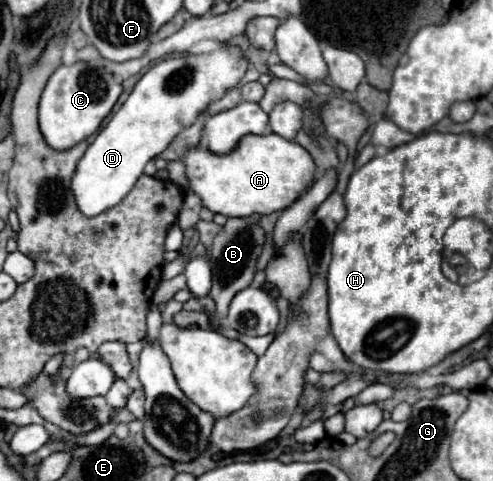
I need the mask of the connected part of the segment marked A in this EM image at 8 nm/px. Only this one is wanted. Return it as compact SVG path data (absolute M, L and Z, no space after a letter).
M275 133L269 135L245 135L237 143L237 149L233 153L217 155L209 149L203 149L201 145L189 147L183 157L185 163L185 177L187 177L187 191L195 193L203 207L207 207L211 213L221 213L225 217L247 217L247 215L267 215L279 209L287 209L297 201L297 197L313 183L313 173L315 173L315 163L311 155L295 141L287 141Z

